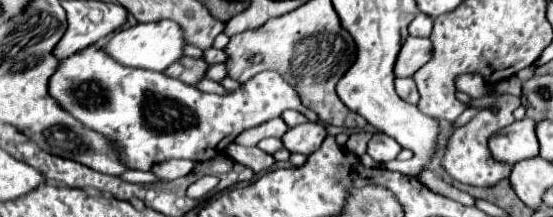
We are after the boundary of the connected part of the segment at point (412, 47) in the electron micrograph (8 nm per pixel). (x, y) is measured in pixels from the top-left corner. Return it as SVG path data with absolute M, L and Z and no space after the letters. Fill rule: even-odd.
M409 37L397 57L395 75L397 77L413 77L413 73L423 67L433 57L433 45L429 39Z

